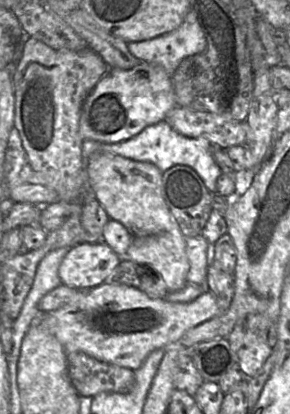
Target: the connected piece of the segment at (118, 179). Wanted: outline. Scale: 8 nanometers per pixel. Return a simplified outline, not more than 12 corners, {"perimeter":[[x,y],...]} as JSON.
{"perimeter":[[97,152],[88,188],[130,234],[122,260],[184,288],[186,238],[150,162]]}

